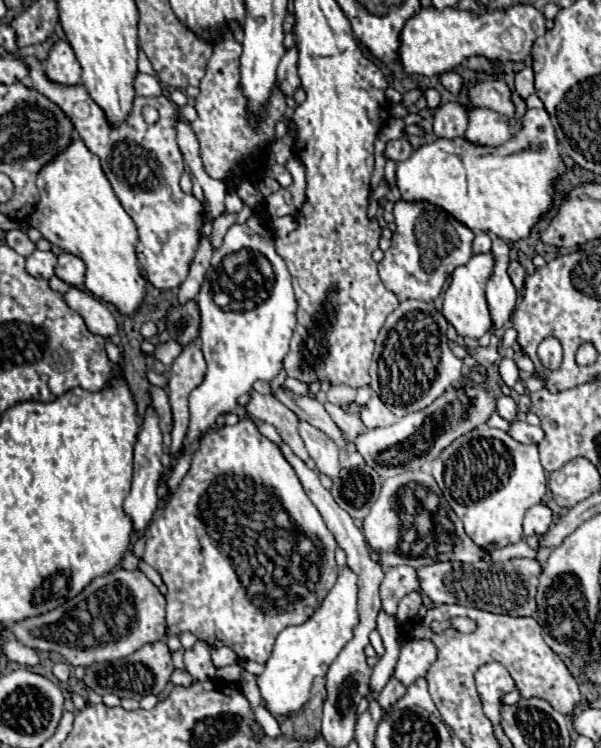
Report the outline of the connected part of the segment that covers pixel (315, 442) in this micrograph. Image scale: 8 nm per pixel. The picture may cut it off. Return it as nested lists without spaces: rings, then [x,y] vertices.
[[[299,419],[299,435],[301,435],[311,459],[315,461],[317,471],[335,479],[335,475],[339,475],[339,471],[341,471],[341,467],[339,467],[339,447],[321,429],[309,425],[303,419]]]

